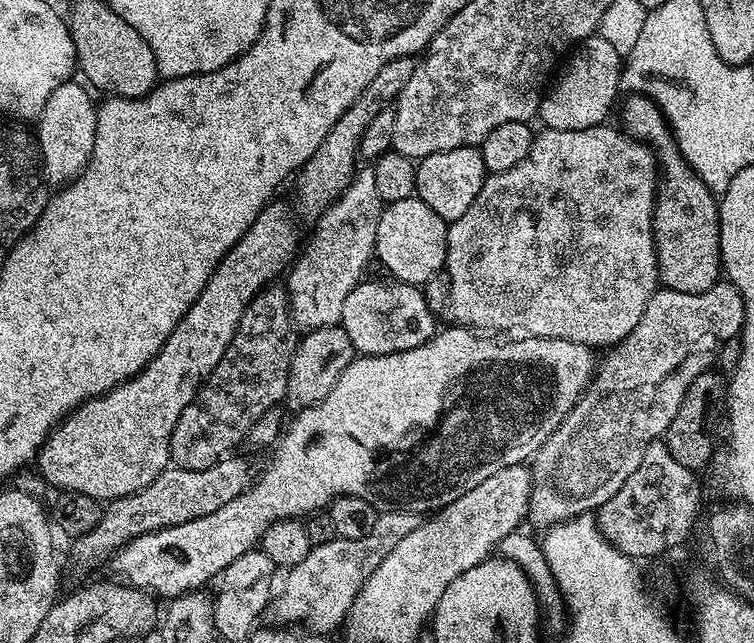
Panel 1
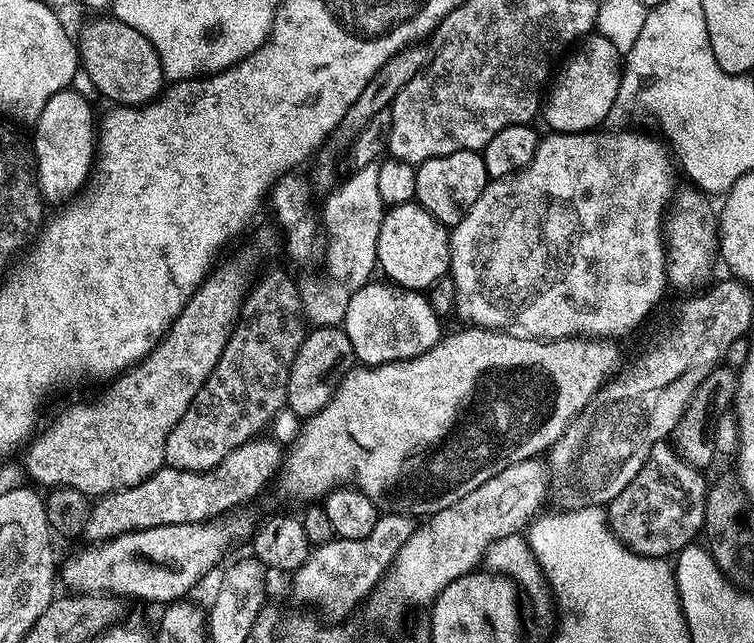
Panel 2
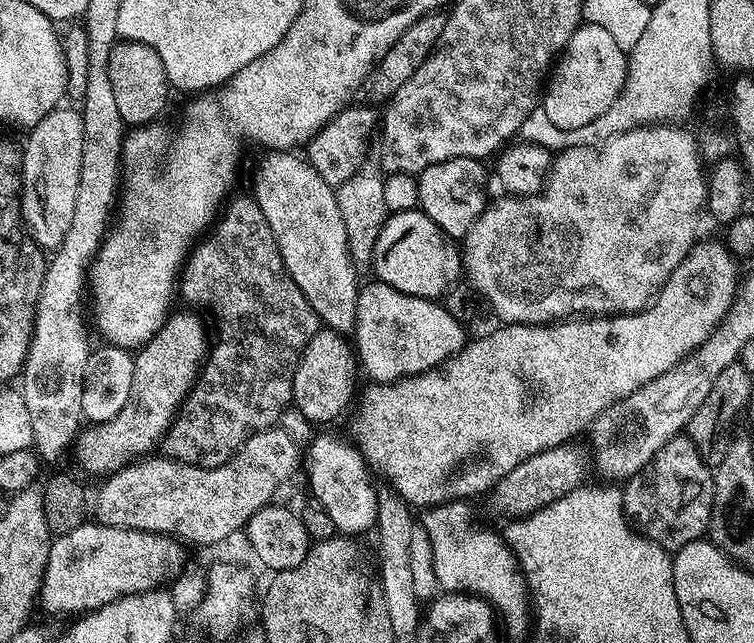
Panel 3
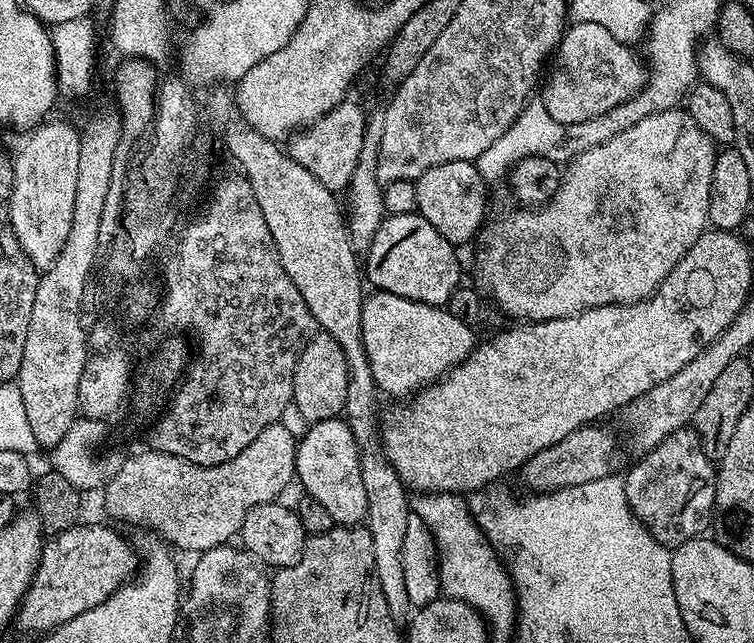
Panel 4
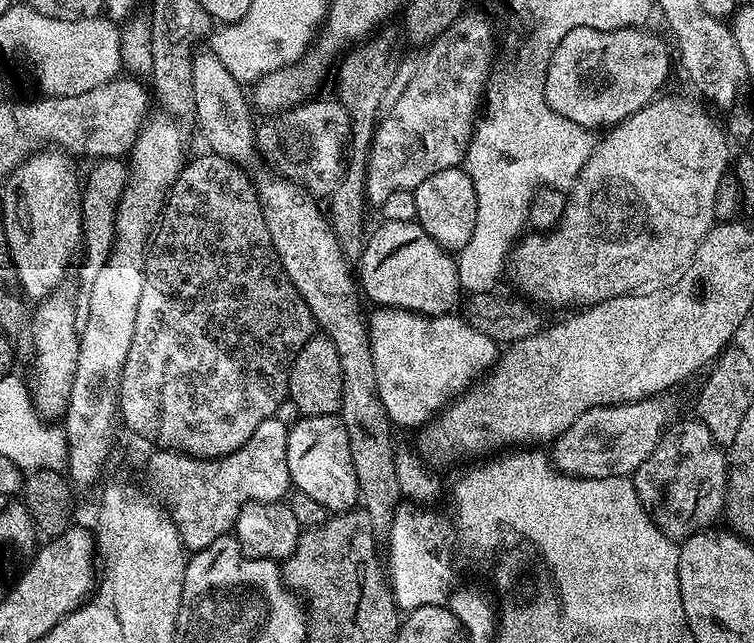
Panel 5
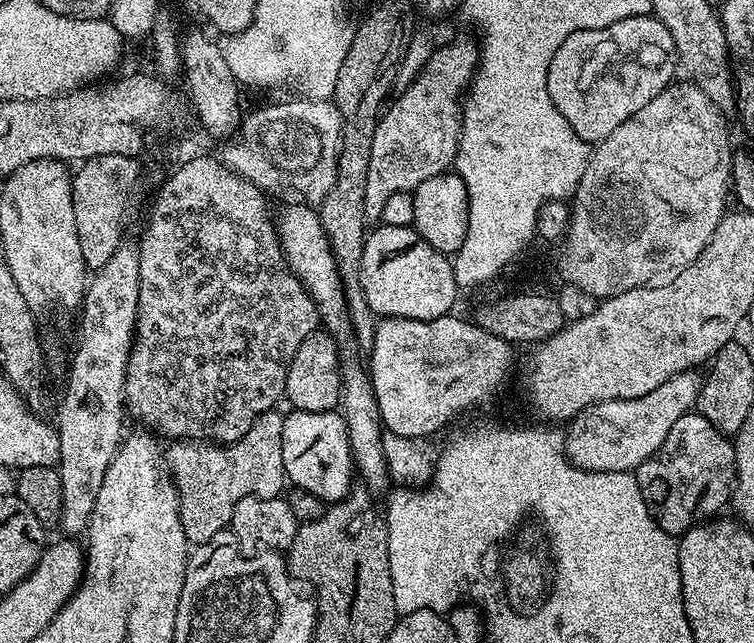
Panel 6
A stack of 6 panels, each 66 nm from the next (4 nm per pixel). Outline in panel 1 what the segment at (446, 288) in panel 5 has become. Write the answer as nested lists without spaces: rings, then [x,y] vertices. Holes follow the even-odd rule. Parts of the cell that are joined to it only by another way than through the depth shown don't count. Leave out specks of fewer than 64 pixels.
[[[415,195],[389,204],[380,214],[375,259],[384,263],[389,277],[403,284],[422,286],[448,263],[448,225],[449,221],[438,218],[438,214]]]

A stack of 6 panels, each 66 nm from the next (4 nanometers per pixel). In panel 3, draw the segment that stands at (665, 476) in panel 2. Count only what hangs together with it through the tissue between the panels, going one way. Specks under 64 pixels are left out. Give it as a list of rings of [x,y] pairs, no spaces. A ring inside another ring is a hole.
[[[681,434],[670,438],[652,463],[636,472],[623,485],[624,514],[629,525],[639,530],[647,540],[660,544],[669,554],[690,542],[701,539],[708,531],[712,499],[716,482],[711,467],[707,468],[705,457],[697,451],[692,440]]]

